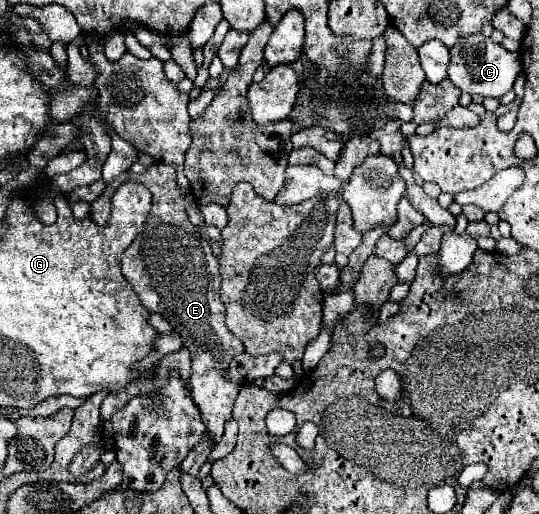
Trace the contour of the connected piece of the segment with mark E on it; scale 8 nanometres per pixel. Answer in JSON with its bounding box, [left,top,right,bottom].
[121,164,243,444]

